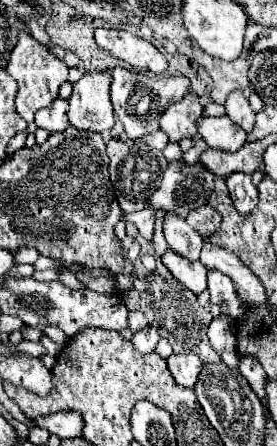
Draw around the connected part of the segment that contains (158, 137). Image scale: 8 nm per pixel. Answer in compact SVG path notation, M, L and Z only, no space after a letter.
M157 130L157 132L151 132L151 134L145 134L145 136L143 136L143 142L145 142L145 144L149 144L151 148L157 148L157 150L163 150L163 148L167 146L167 142L169 142L169 140L165 140L165 134L163 134L161 130Z

